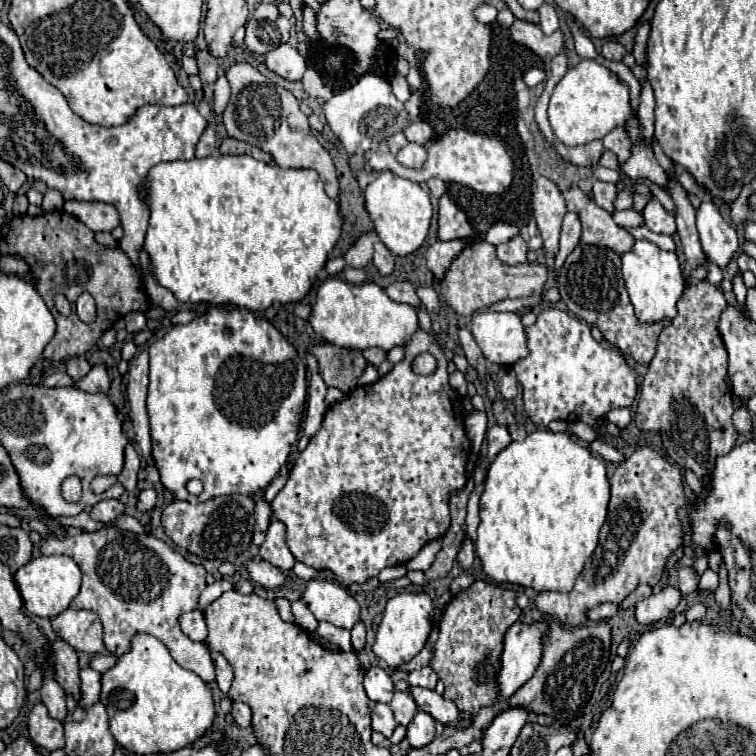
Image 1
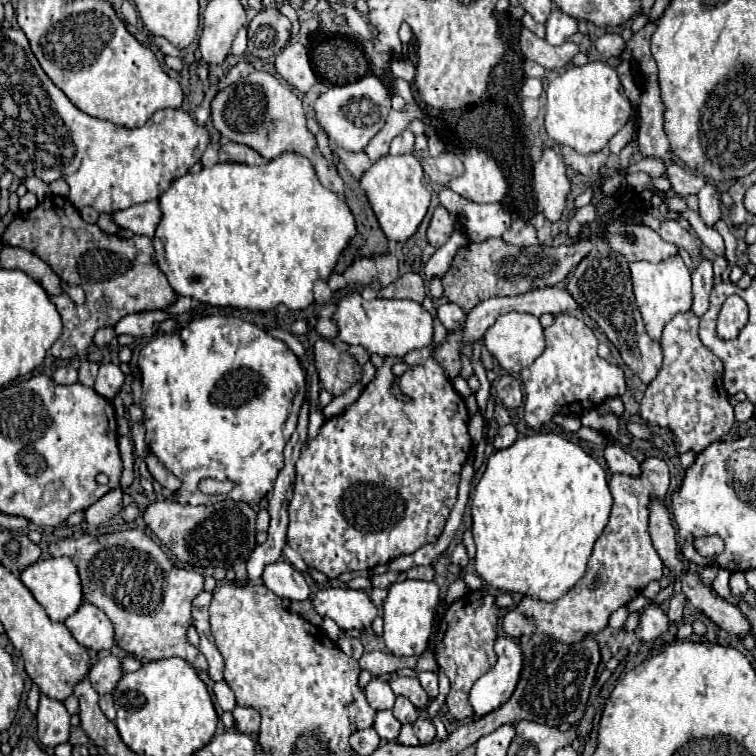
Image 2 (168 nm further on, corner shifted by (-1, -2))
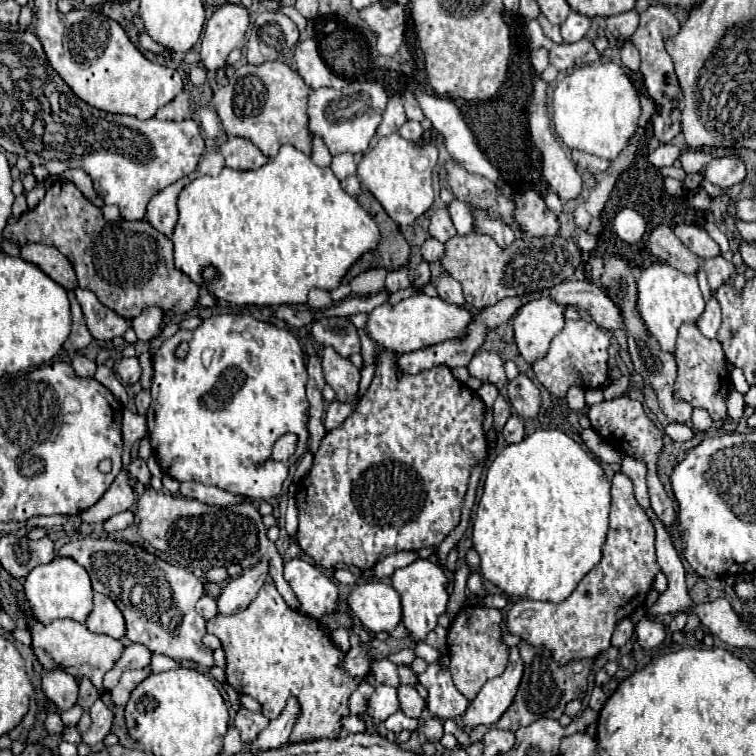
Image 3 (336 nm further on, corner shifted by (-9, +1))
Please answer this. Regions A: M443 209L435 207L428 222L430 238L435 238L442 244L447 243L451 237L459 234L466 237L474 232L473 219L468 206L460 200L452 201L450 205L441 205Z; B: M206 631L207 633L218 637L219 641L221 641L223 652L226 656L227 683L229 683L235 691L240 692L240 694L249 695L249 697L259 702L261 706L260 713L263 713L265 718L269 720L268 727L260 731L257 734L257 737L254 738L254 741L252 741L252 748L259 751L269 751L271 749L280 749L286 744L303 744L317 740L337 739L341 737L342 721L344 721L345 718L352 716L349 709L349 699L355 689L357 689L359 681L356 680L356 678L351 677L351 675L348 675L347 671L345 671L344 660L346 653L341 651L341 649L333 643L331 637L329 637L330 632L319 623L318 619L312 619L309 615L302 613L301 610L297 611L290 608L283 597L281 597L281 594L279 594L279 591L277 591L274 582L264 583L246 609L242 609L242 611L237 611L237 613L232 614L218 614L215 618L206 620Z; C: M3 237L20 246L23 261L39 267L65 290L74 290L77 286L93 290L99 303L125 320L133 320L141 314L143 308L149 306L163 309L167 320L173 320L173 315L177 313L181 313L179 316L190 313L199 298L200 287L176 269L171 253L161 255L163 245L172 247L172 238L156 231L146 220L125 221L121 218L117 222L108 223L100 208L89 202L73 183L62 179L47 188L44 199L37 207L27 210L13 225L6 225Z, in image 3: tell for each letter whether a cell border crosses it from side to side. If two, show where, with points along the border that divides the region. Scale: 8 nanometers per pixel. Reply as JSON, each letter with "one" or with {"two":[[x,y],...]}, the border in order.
{"A":{"two":[[448,206],[449,216],[457,233]]},"B":{"two":[[269,720],[284,709],[291,697],[298,702],[299,711],[289,733],[288,743]]},"C":{"two":[[20,246],[27,242],[39,242],[55,247],[72,266],[78,285]]}}

